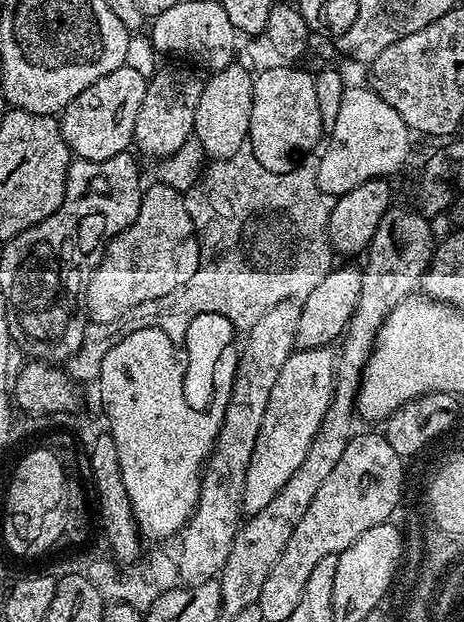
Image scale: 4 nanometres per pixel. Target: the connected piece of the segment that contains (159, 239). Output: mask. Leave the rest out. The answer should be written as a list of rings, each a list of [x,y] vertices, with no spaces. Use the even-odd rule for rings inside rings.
[[[158,180],[153,184],[154,186],[144,187],[139,216],[135,216],[135,220],[122,234],[117,234],[111,239],[105,247],[101,263],[93,269],[93,275],[89,277],[89,282],[85,285],[83,310],[90,323],[116,323],[123,316],[123,312],[133,308],[135,304],[140,304],[143,300],[166,296],[180,286],[185,286],[187,280],[191,280],[191,276],[195,276],[199,268],[201,250],[197,247],[197,239],[194,237],[193,221],[187,212],[185,194]]]

